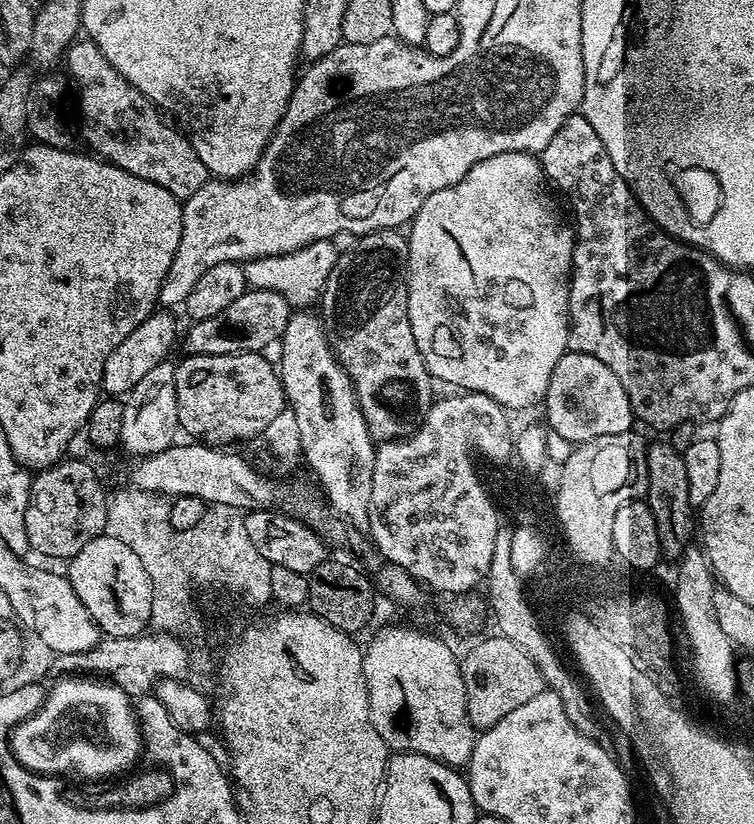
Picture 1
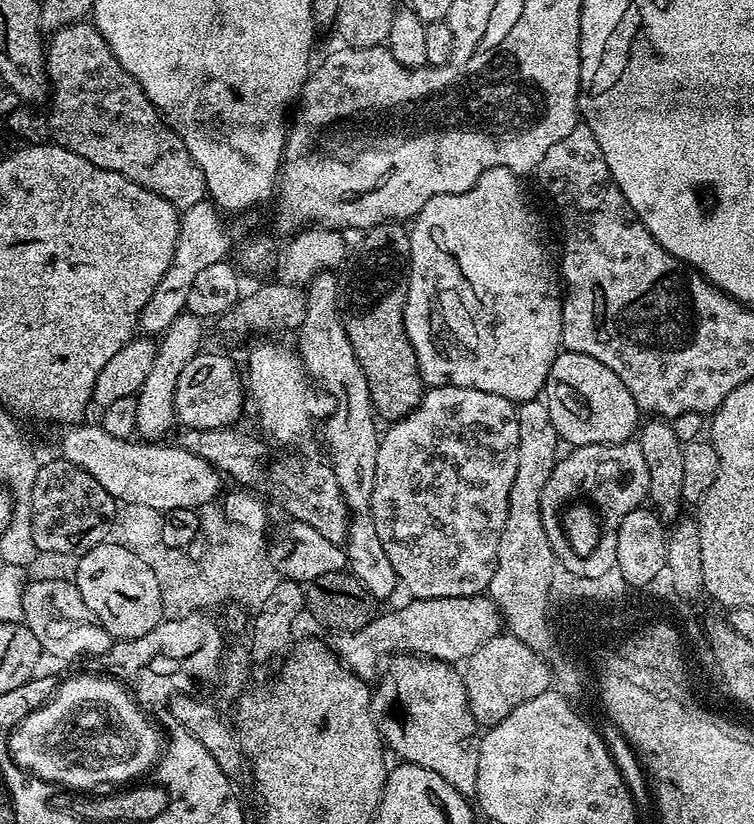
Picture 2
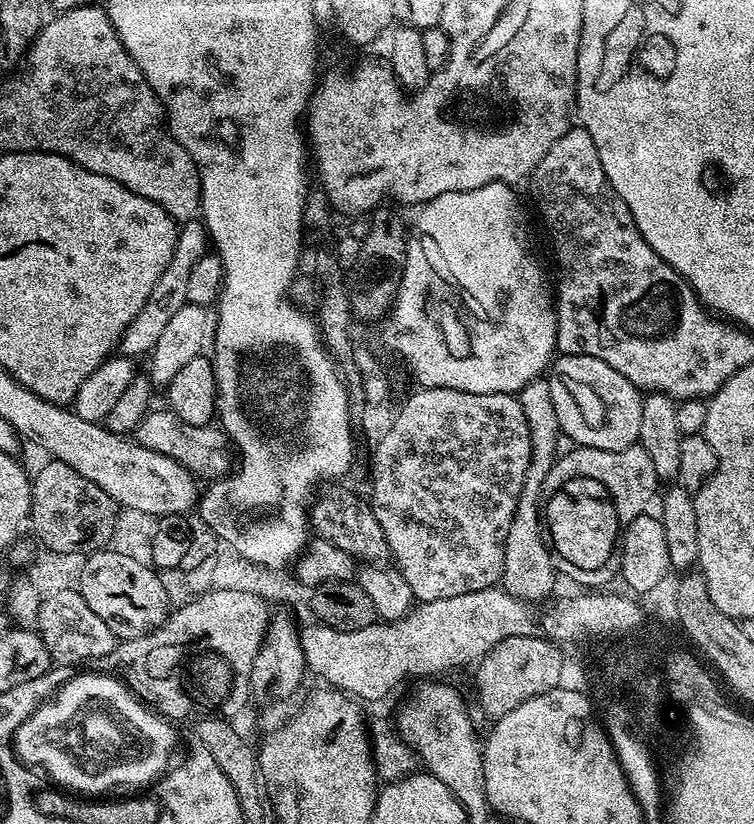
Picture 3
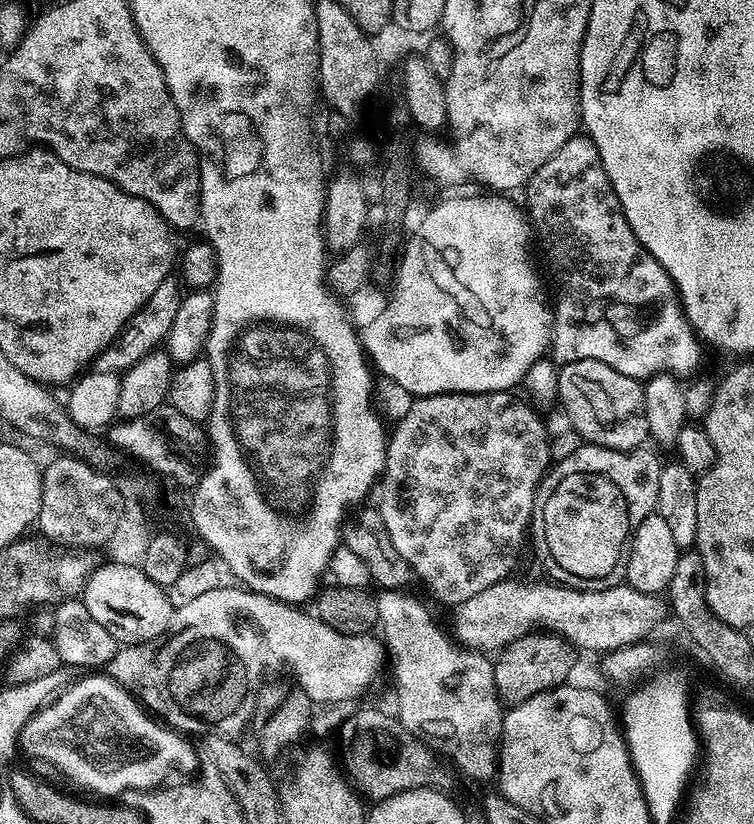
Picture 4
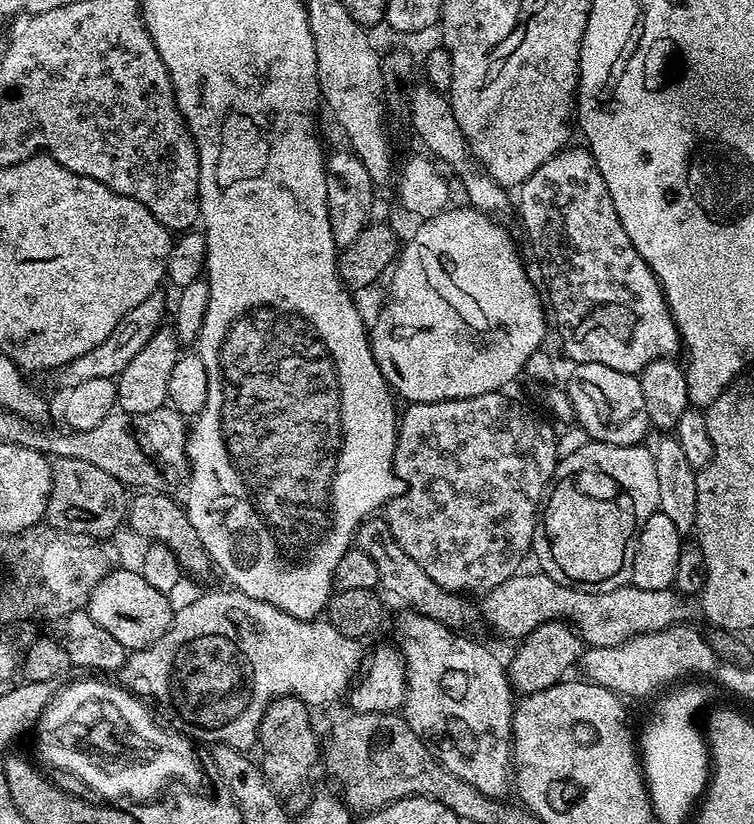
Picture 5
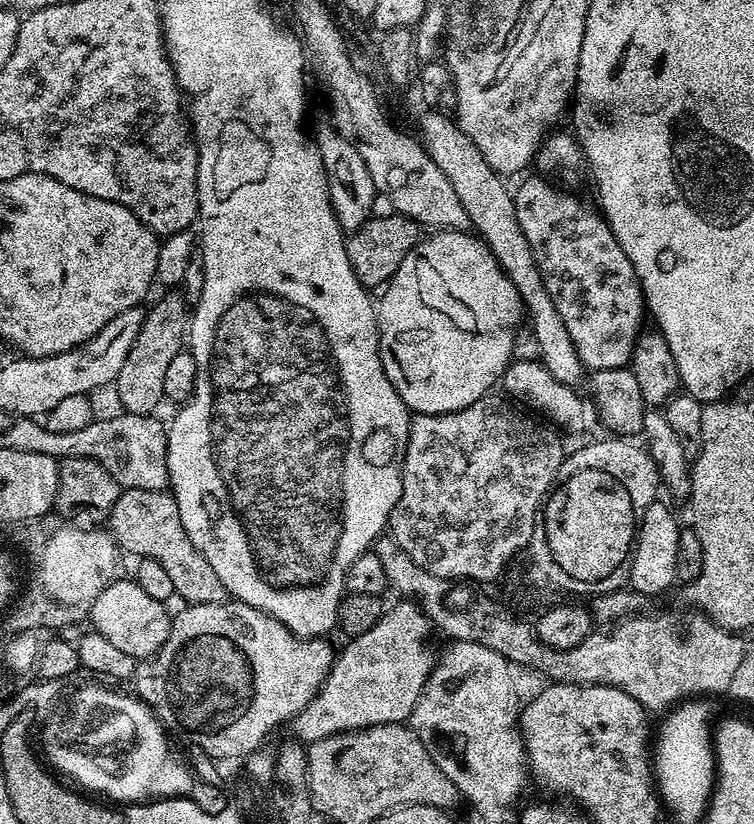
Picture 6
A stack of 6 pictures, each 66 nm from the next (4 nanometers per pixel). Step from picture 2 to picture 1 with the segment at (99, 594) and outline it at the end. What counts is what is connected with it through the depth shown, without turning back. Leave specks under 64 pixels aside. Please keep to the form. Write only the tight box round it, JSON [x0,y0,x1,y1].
[66,535,154,636]

